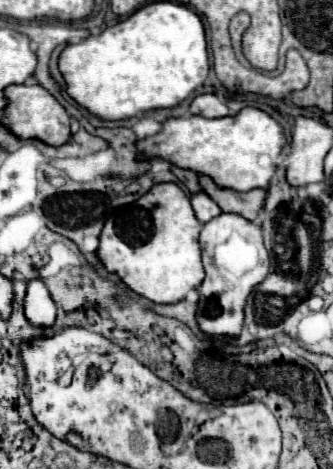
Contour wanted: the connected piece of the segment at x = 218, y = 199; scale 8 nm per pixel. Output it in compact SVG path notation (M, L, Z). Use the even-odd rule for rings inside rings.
M198 176L204 192L220 206L226 214L240 214L246 220L256 220L258 212L264 208L264 194L266 190L250 190L250 192L236 192L236 190L220 190L208 176Z

